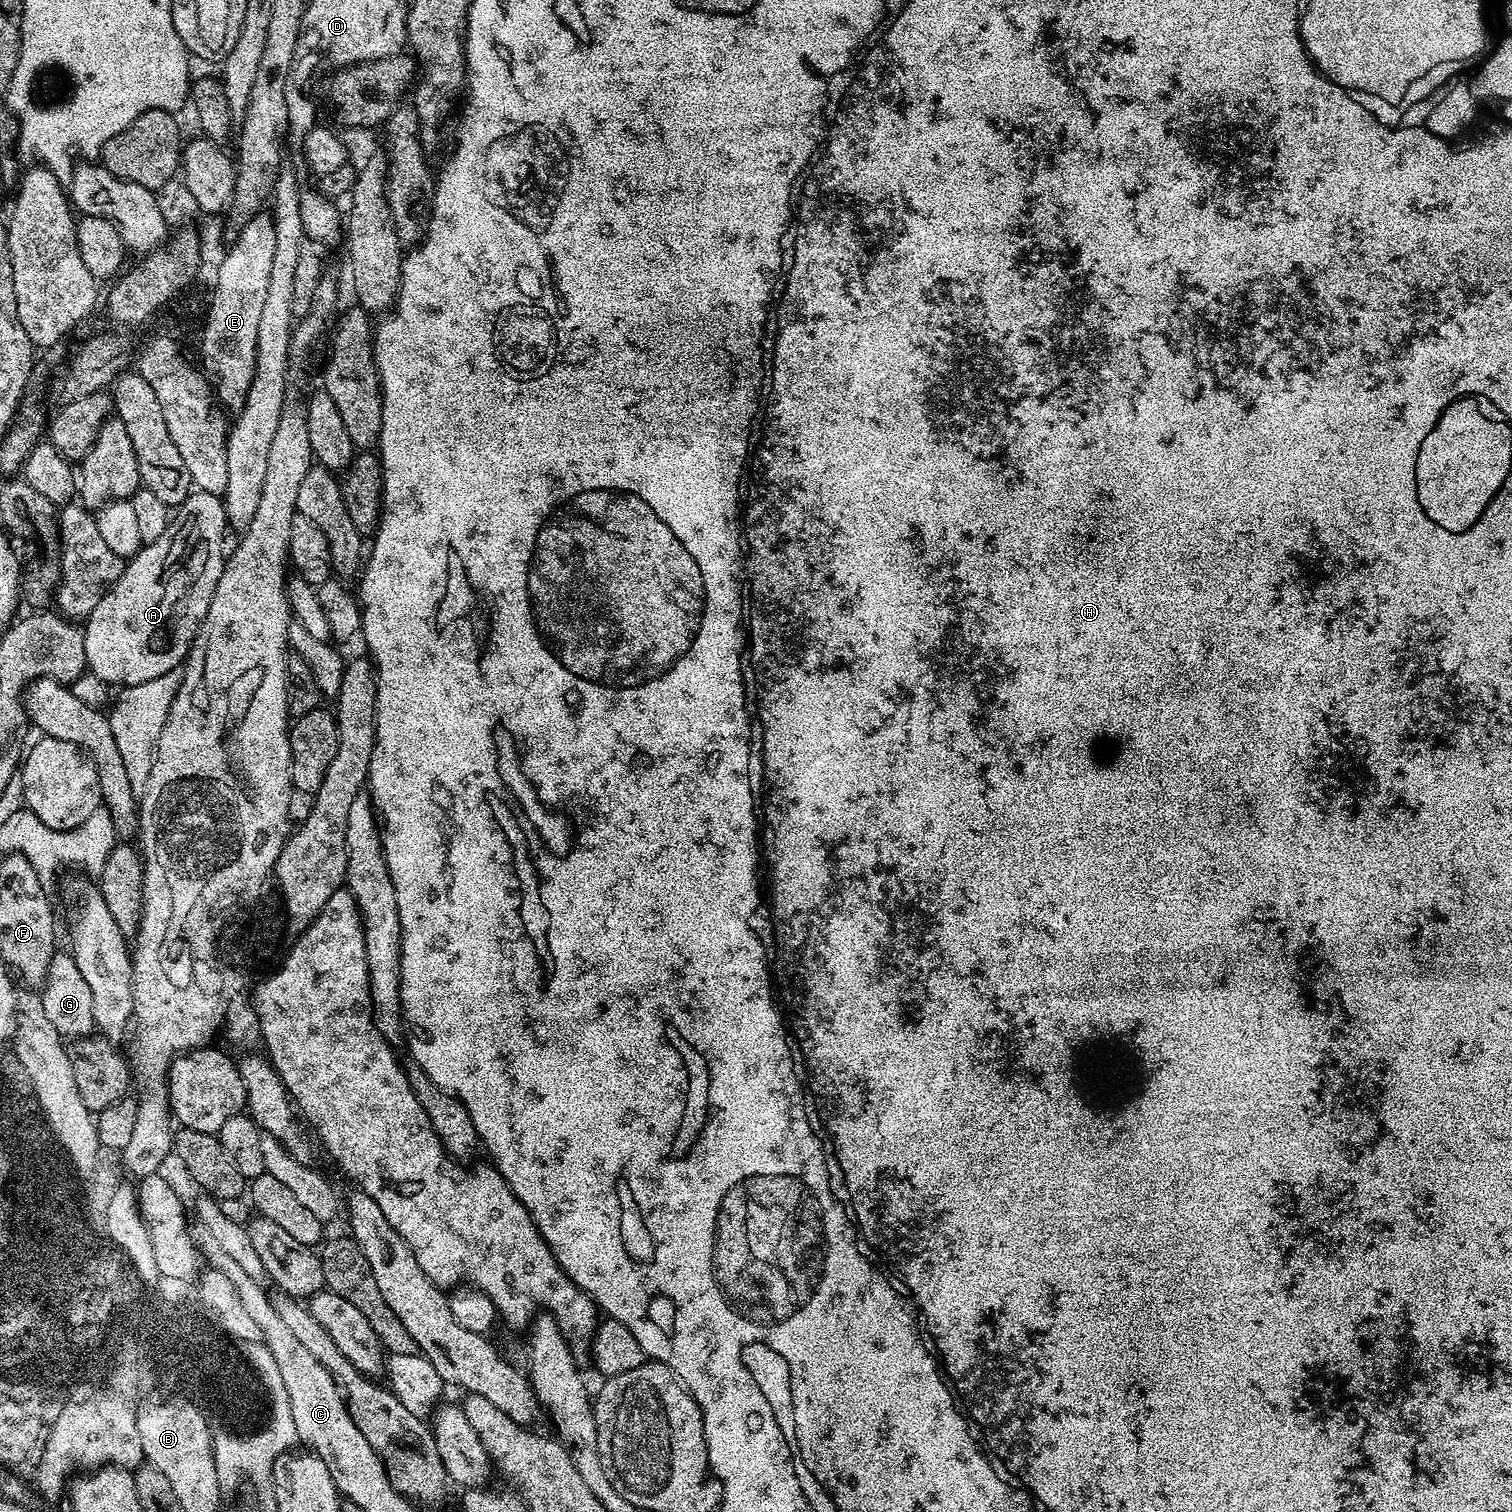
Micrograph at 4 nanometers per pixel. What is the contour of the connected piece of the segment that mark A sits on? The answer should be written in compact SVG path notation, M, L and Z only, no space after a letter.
M199 491L179 505L166 532L157 542L143 545L127 561L118 582L85 619L85 658L91 675L110 686L127 687L158 678L187 659L222 576L226 559L225 534L228 534L228 520L220 496Z

